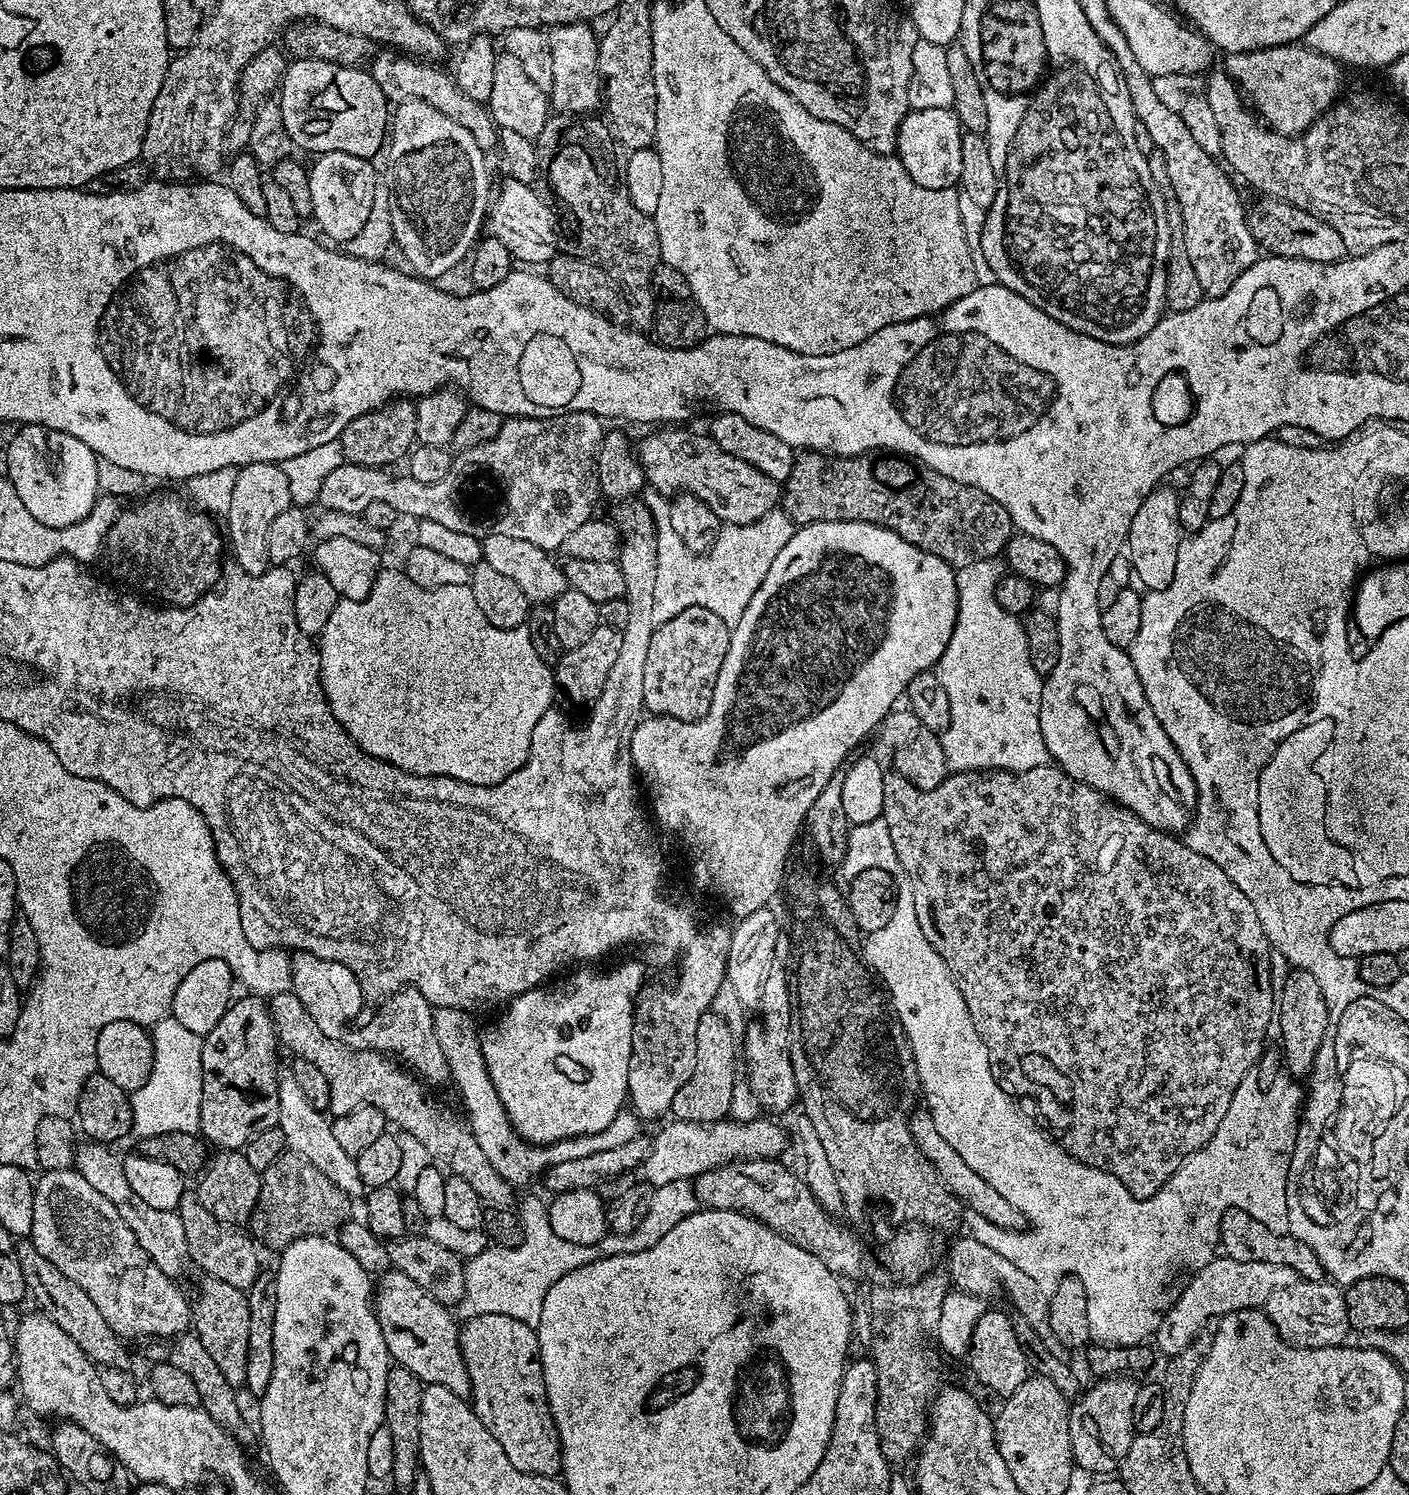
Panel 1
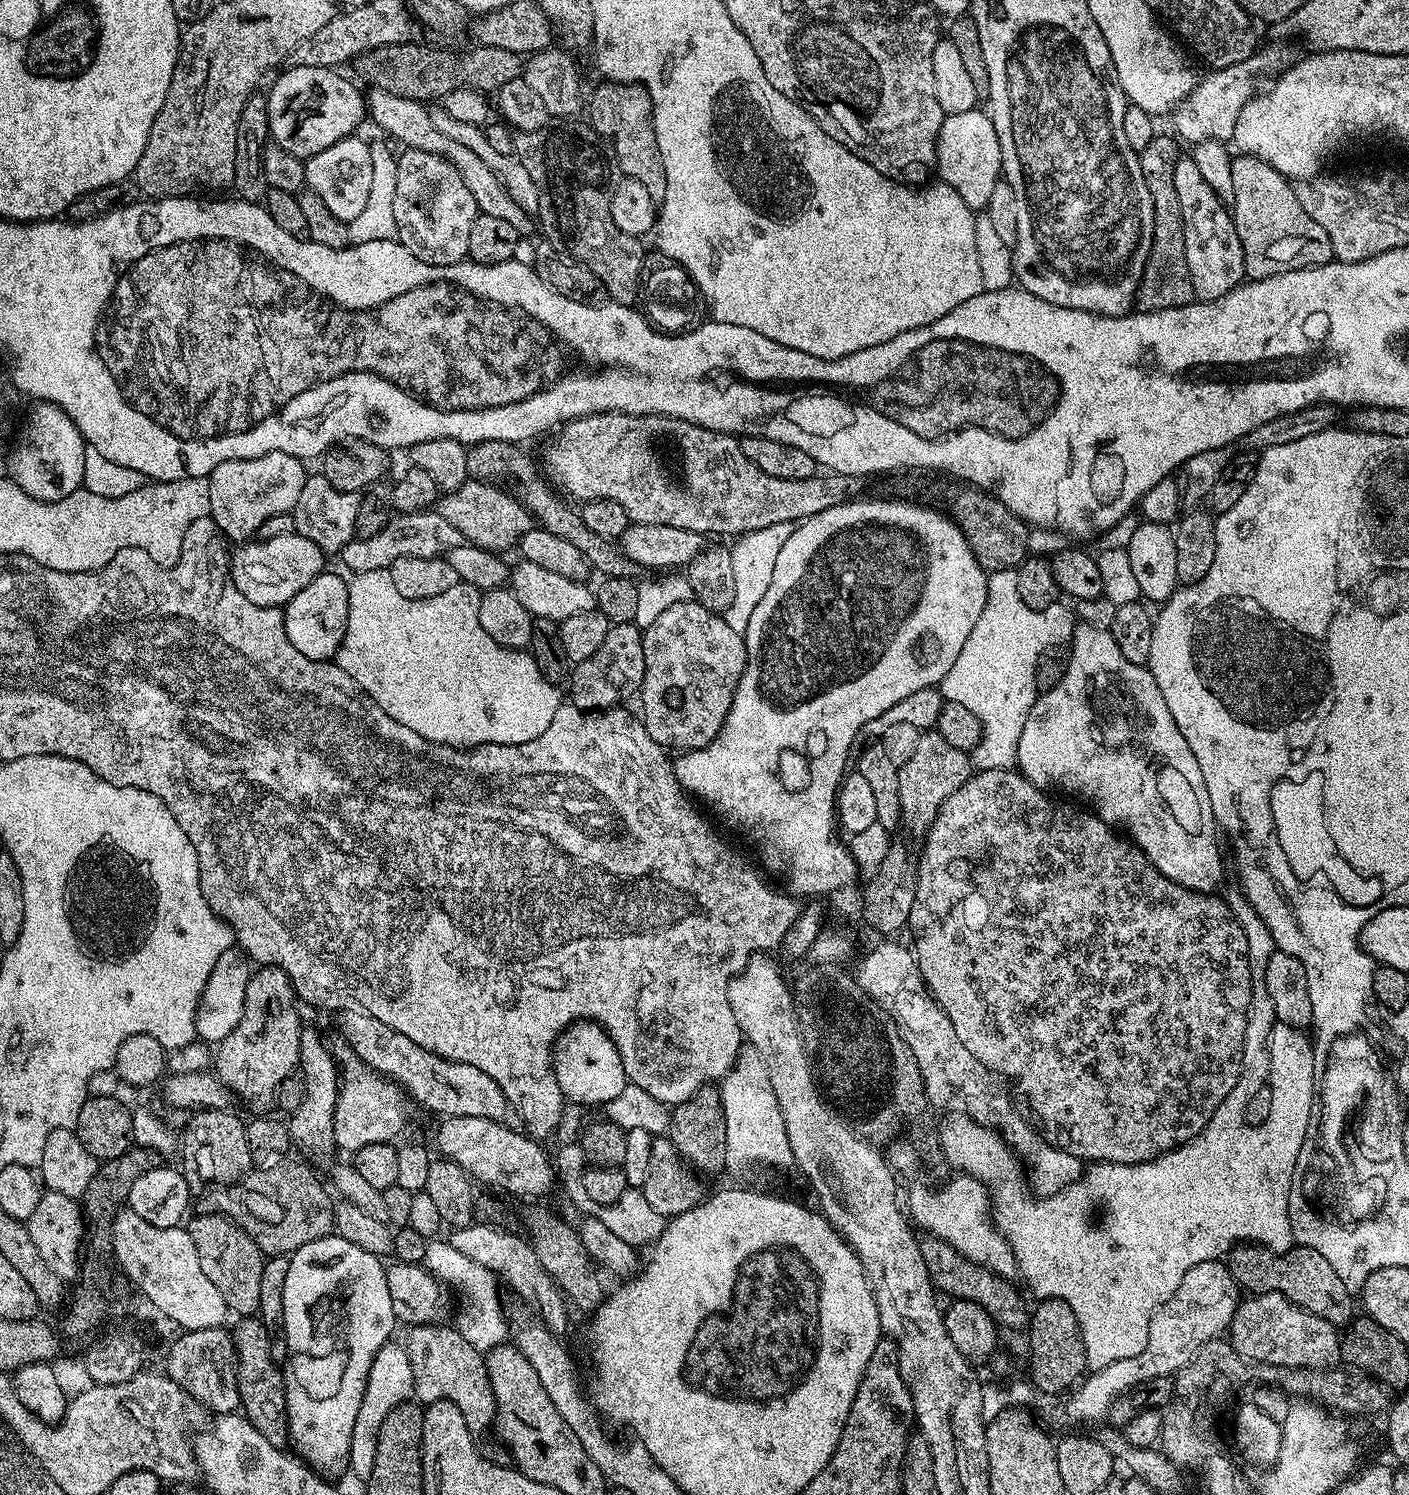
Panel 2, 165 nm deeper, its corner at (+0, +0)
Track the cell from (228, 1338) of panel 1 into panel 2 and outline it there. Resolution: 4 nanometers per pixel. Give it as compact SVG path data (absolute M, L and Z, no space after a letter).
M244 1318L237 1328L231 1329L232 1341L236 1347L236 1369L238 1370L238 1394L240 1408L259 1432L276 1448L289 1443L288 1407L284 1393L284 1374L279 1363L271 1360L270 1328L259 1318Z

